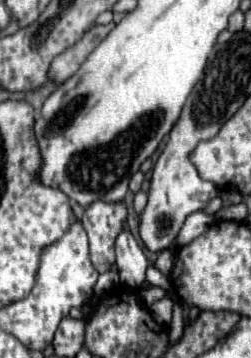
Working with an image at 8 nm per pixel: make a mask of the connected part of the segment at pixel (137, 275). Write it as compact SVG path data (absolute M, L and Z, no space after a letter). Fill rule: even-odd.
M127 226L115 238L115 252L121 282L131 290L141 288L141 284L145 282L145 270L149 268L151 262L145 258L141 246L137 244Z

